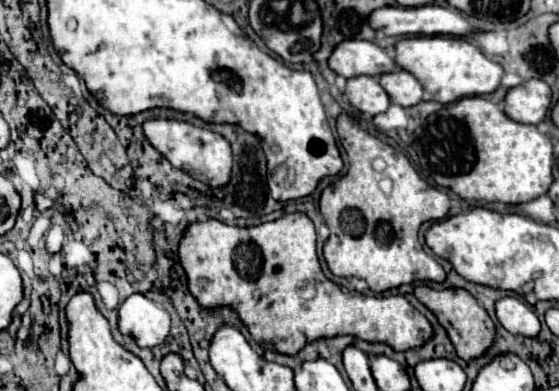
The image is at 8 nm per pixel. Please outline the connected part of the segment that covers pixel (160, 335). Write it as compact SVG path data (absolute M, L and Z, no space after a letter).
M136 293L120 305L118 329L140 347L156 347L164 343L170 333L170 315L154 301Z

